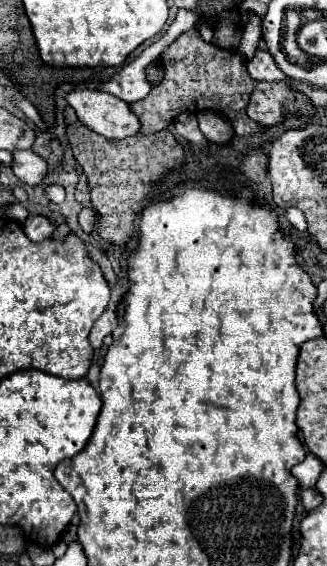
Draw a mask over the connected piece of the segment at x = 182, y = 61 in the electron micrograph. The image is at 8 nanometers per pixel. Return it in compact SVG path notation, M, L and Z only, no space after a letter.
M189 29L161 53L161 63L165 69L163 81L153 87L145 99L131 105L137 117L141 117L141 133L149 135L167 129L179 113L199 113L209 109L223 113L239 137L253 135L261 129L245 113L249 93L257 81L249 77L245 63L235 51L205 43L197 29Z

